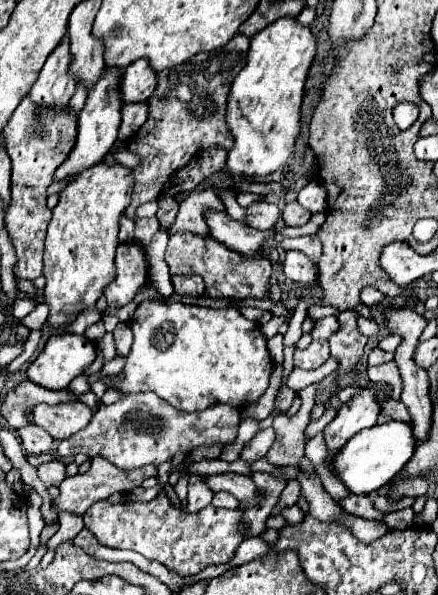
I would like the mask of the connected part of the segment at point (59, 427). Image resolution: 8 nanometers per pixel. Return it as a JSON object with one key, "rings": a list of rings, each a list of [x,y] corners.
{"rings":[[[82,401],[76,403],[60,403],[54,407],[36,405],[34,423],[46,429],[54,439],[68,439],[80,429],[88,427],[92,419],[92,409]]]}

